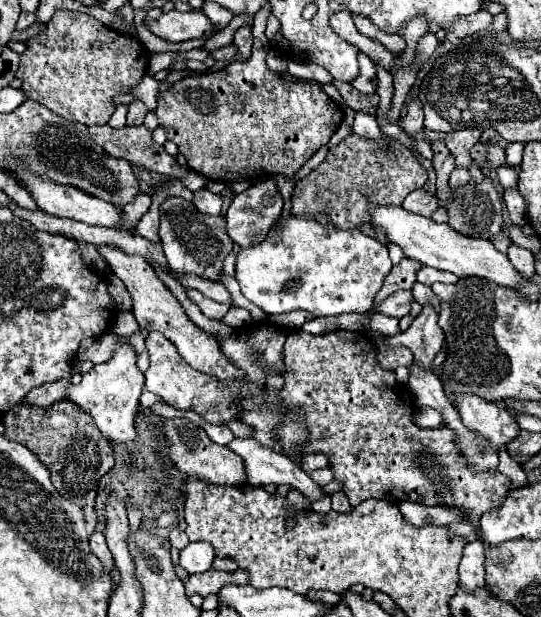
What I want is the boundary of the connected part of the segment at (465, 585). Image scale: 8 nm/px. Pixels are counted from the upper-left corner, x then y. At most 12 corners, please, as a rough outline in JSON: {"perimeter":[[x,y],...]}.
{"perimeter":[[474,540],[462,550],[458,586],[484,588],[484,544]]}

